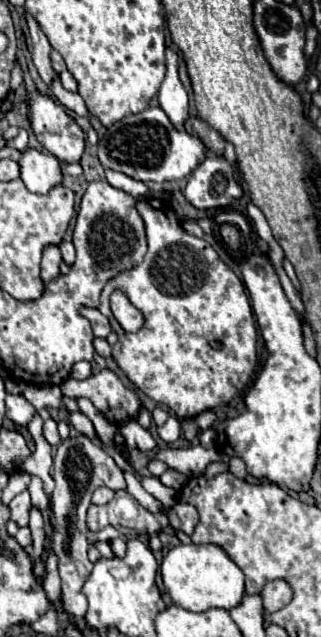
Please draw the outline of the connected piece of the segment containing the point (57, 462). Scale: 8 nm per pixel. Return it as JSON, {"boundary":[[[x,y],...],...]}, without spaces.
{"boundary":[[[77,435],[75,439],[65,439],[59,443],[55,459],[53,459],[53,479],[55,479],[55,493],[53,493],[53,517],[57,523],[57,533],[53,535],[53,547],[59,557],[59,575],[61,575],[61,596],[64,611],[69,613],[75,621],[85,617],[87,599],[83,597],[81,589],[91,575],[91,561],[87,559],[87,525],[85,513],[91,501],[91,495],[101,485],[115,485],[115,491],[127,489],[123,471],[117,467],[113,457],[105,453],[101,445],[95,445],[85,435]]]}

